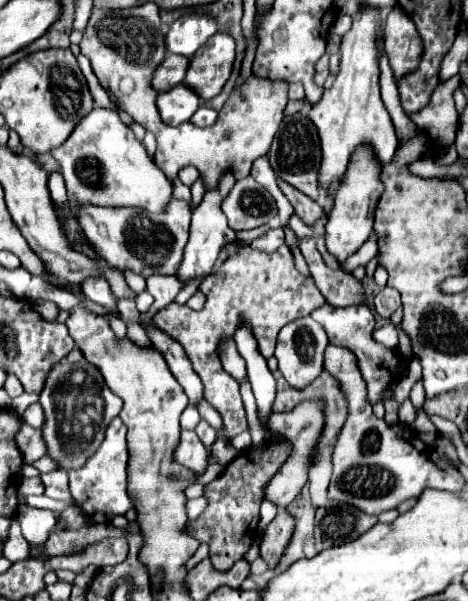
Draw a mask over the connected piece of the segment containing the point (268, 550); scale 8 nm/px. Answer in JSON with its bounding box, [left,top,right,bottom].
[261,511,295,569]

